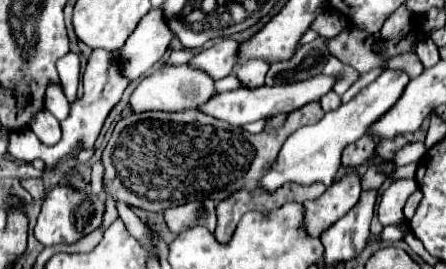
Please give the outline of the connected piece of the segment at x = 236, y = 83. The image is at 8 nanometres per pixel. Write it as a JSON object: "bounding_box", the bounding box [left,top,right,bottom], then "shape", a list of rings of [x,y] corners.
{"bounding_box":[215,75,242,92],"shape":[[[228,75],[224,79],[215,81],[216,92],[230,91],[240,87],[242,87],[242,84],[235,75]]]}

